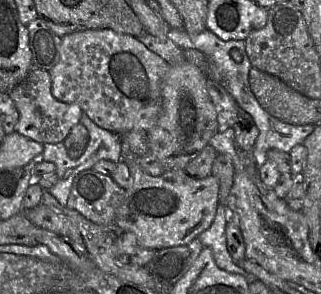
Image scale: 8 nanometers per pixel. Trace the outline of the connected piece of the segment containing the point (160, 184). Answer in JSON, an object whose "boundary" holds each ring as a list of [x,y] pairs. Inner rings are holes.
{"boundary":[[[123,144],[122,161],[130,169],[132,185],[125,189],[116,210],[115,226],[132,232],[138,244],[148,249],[184,245],[208,229],[219,205],[218,179],[213,174],[198,179],[181,169],[166,170],[160,176],[152,176],[140,166],[138,157]]]}

